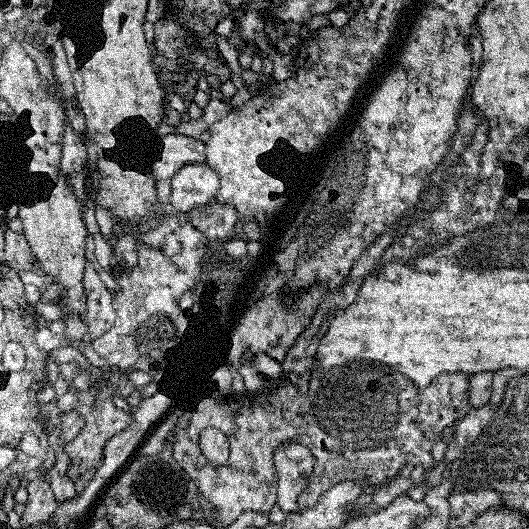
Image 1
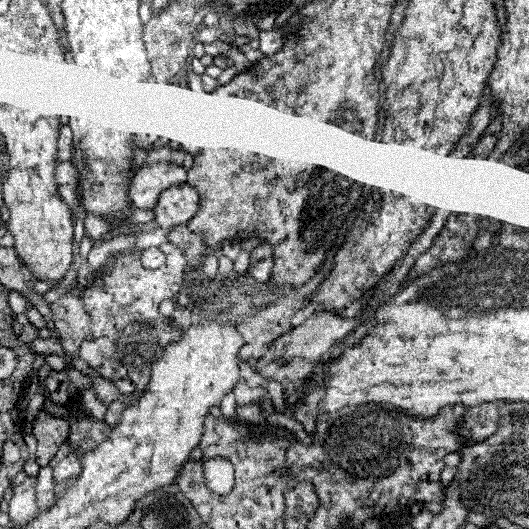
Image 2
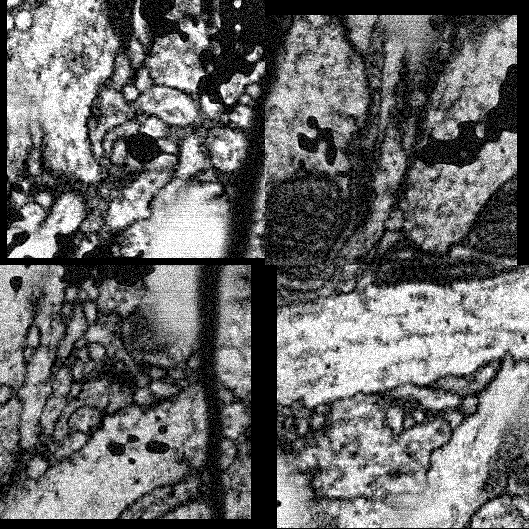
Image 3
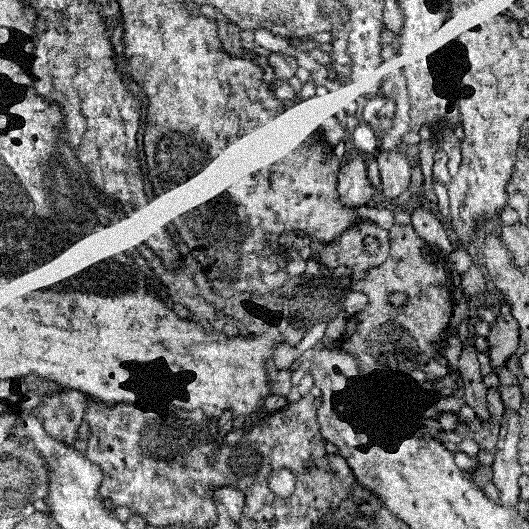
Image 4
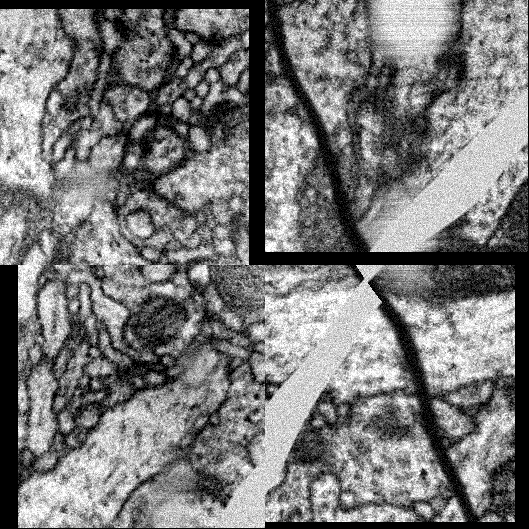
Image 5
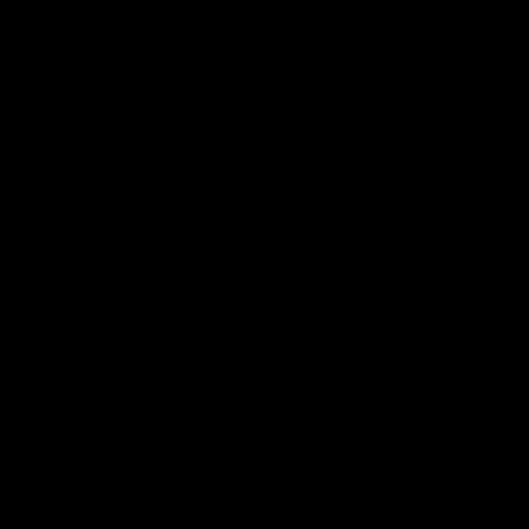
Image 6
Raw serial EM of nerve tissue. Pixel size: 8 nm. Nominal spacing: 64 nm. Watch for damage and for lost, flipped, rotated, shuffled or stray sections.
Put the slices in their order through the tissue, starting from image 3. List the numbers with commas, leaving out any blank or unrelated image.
3, 5, 4, 2, 1

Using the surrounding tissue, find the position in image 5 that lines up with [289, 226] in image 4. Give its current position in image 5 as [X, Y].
[236, 200]

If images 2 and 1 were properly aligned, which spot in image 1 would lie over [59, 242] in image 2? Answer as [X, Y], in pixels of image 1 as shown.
[73, 226]

